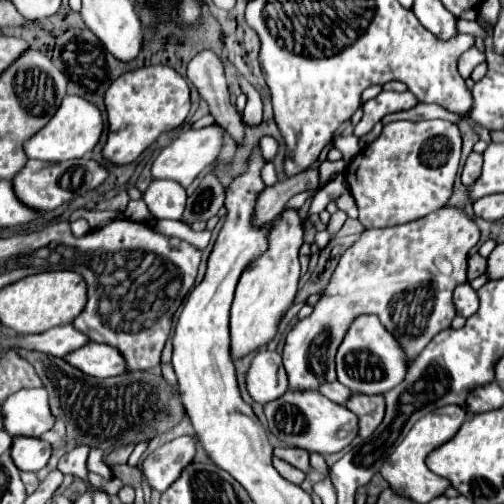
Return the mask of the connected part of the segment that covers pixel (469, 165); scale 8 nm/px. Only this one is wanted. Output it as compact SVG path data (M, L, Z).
M472 151L470 157L468 157L466 163L464 163L464 169L462 169L462 183L464 183L464 185L474 183L474 181L480 177L480 167L482 167L482 155Z

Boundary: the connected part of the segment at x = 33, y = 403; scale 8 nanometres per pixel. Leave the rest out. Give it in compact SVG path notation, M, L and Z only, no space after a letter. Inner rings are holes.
M44 387L20 389L2 403L2 425L12 437L38 437L54 425Z

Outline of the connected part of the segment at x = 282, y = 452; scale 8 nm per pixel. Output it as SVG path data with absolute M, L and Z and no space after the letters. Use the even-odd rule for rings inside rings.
M280 447L280 449L274 449L274 455L288 461L290 465L302 469L304 473L308 473L310 469L310 463L308 463L308 451L304 449L296 449L296 447Z

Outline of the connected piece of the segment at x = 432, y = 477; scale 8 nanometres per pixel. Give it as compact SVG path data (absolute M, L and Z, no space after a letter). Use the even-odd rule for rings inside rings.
M444 405L432 413L428 413L426 417L418 419L416 425L410 429L410 433L406 435L406 439L394 449L394 453L384 461L380 473L382 477L388 481L388 485L400 493L406 495L408 499L412 499L414 503L430 503L432 499L440 497L446 493L446 489L450 487L450 481L432 473L426 465L426 457L440 445L444 445L446 441L450 441L456 431L462 427L462 423L466 421L466 411L458 405Z

